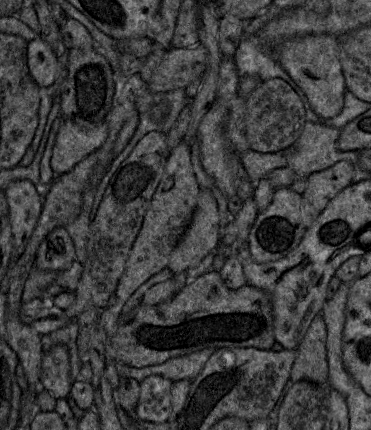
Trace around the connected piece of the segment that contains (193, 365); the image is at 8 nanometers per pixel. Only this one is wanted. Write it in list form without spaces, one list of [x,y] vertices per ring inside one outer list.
[[[206,348],[188,355],[171,358],[162,364],[140,368],[116,363],[116,368],[120,377],[131,377],[139,383],[151,375],[160,375],[170,379],[172,382],[181,379],[193,380],[201,372],[214,351]]]

